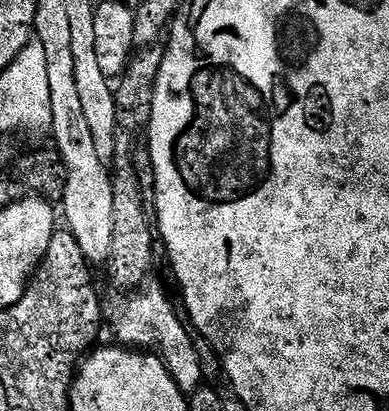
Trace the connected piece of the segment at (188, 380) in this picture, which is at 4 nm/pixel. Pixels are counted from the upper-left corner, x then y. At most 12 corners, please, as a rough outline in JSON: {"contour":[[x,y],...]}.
{"contour":[[159,282],[108,306],[122,346],[157,345],[182,393],[202,388],[194,334]]}

